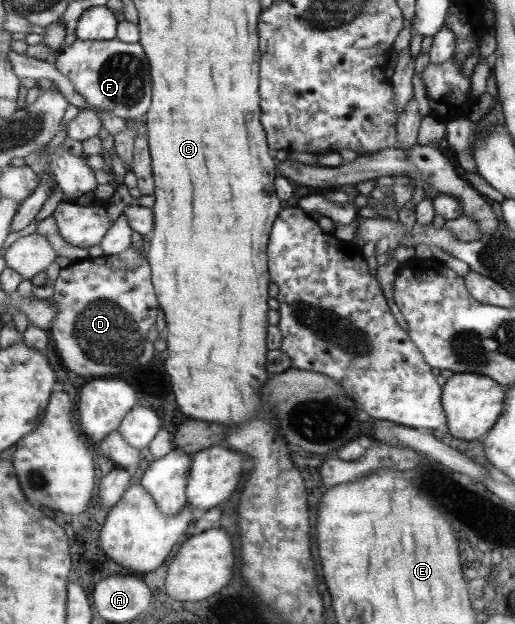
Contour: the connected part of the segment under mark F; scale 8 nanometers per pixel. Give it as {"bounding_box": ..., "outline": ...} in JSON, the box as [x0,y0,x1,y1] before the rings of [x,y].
{"bounding_box":[54,38,153,141],"outline":[[[77,38],[72,44],[66,44],[62,52],[57,53],[54,63],[64,76],[68,76],[76,92],[90,104],[88,109],[80,109],[78,115],[67,124],[66,133],[72,140],[83,141],[97,136],[104,126],[98,112],[108,110],[120,118],[130,119],[133,122],[137,118],[144,117],[149,111],[153,100],[152,65],[149,63],[148,54],[139,42],[128,44],[116,38],[112,40],[80,40]]]}

